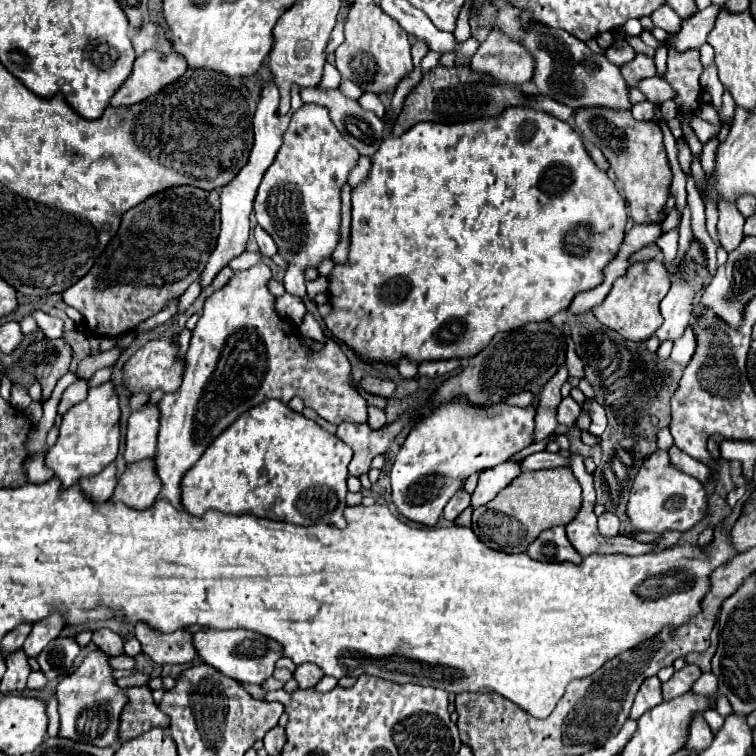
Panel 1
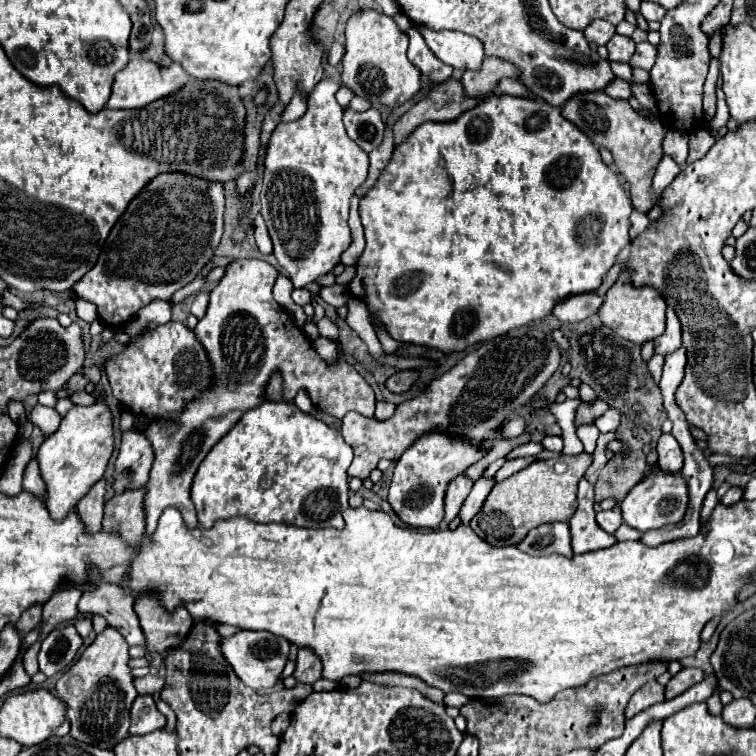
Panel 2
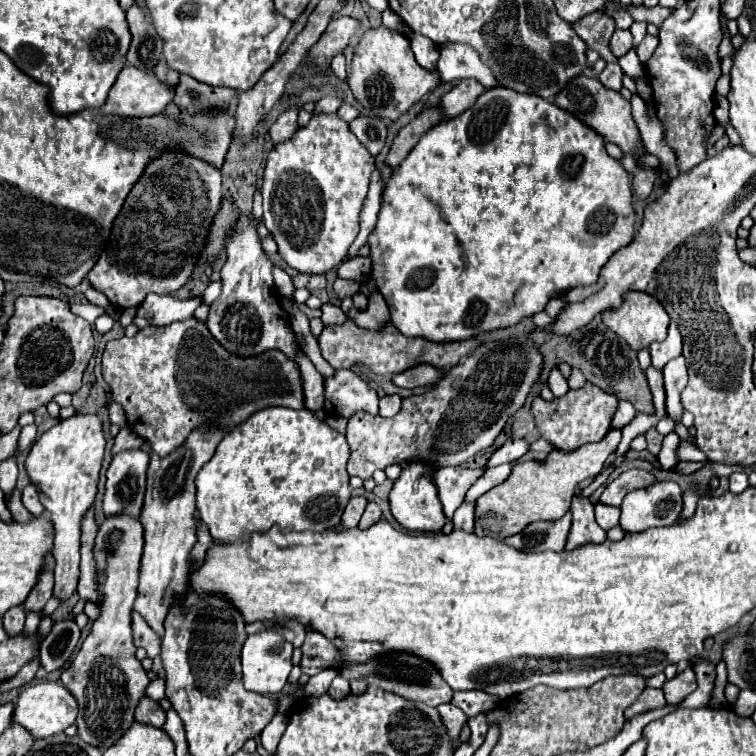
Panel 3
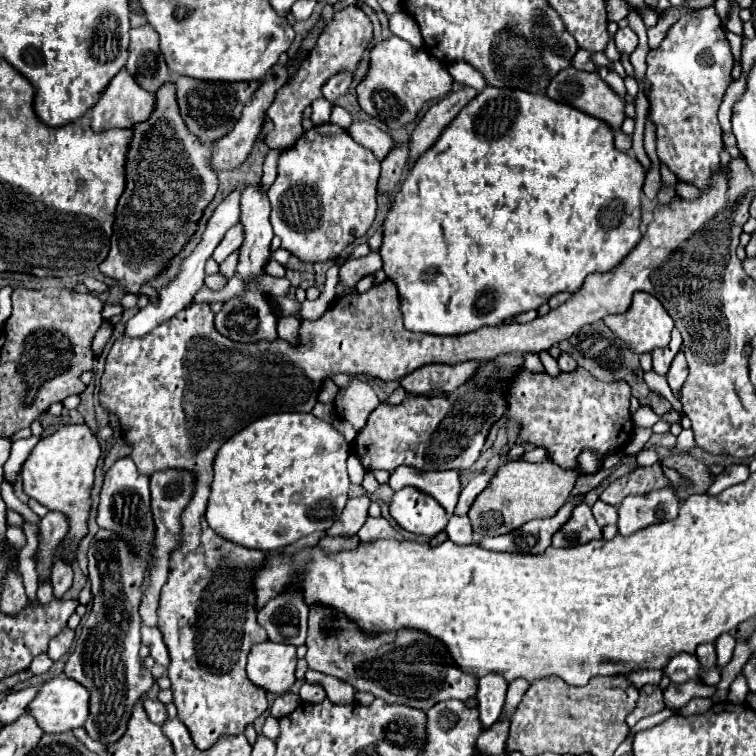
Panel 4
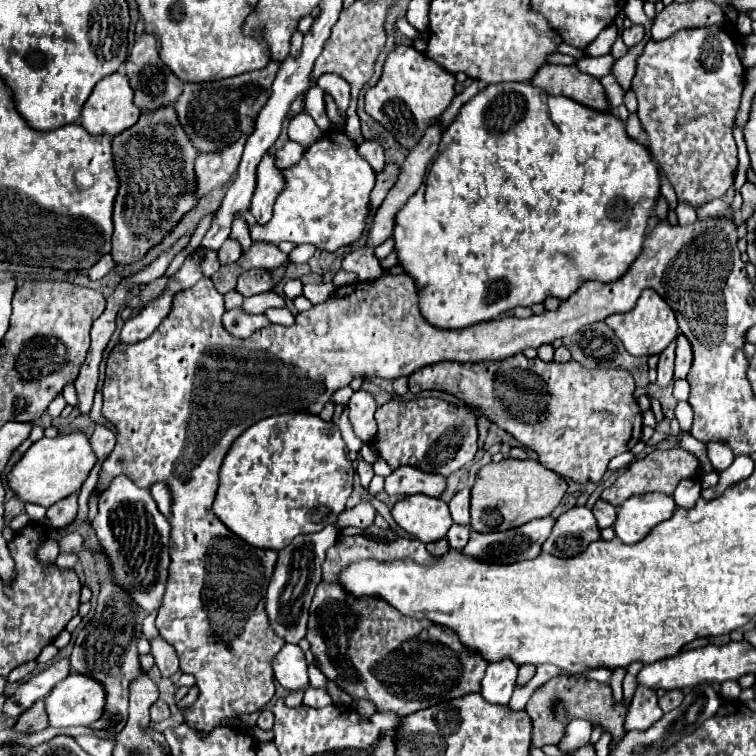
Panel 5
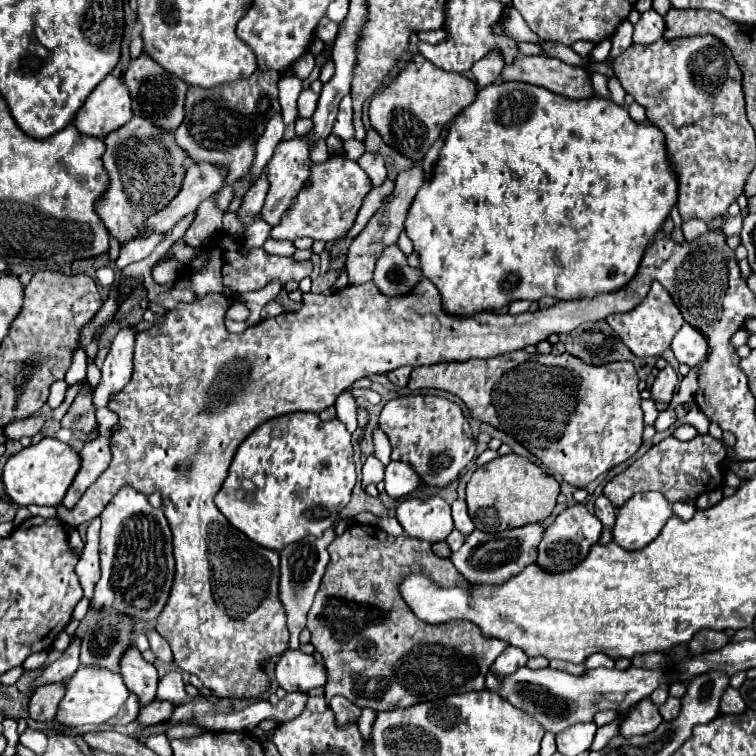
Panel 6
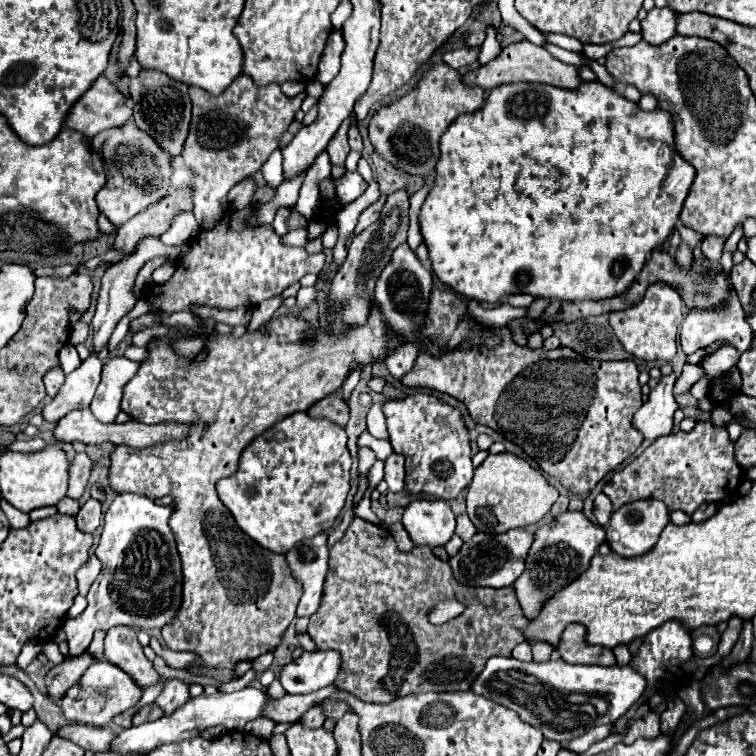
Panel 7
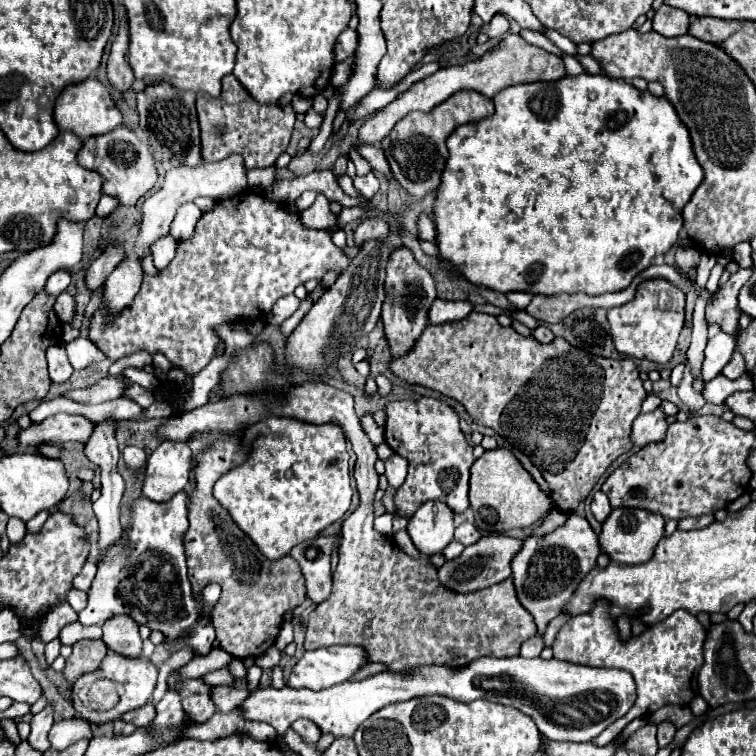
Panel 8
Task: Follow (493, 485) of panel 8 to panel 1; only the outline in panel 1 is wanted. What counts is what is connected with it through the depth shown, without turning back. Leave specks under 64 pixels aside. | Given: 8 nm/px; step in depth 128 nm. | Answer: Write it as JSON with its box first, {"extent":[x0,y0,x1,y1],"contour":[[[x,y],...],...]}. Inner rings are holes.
{"extent":[472,468,582,554],"contour":[[[550,468],[536,472],[522,472],[510,486],[506,486],[494,500],[474,508],[472,530],[492,550],[506,554],[520,554],[538,538],[542,530],[552,526],[566,526],[572,522],[582,506],[582,488],[570,468]]]}

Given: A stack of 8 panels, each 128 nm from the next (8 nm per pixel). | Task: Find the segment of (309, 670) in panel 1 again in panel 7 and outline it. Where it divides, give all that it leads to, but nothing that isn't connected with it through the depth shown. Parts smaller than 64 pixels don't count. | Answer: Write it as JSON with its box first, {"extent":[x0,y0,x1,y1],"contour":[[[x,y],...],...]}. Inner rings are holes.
{"extent":[308,518,528,704],"contour":[[[354,518],[344,538],[330,548],[330,570],[326,574],[322,602],[316,614],[310,616],[308,634],[320,650],[340,652],[346,676],[336,676],[334,686],[338,690],[346,690],[362,702],[386,704],[408,694],[470,690],[488,658],[510,656],[514,646],[524,642],[522,630],[526,626],[528,618],[512,586],[500,590],[464,586],[452,576],[450,564],[438,560],[428,546],[414,546],[410,552],[402,552],[390,532],[362,518]],[[436,600],[460,600],[466,610],[442,626],[432,626],[426,612]]]}

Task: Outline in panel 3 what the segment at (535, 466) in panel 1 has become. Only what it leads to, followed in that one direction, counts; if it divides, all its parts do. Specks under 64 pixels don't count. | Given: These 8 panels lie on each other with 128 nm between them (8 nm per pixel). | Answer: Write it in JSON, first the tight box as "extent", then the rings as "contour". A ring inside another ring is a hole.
{"extent":[466,464,514,500],"contour":[[[500,464],[500,466],[488,468],[488,470],[484,472],[484,476],[482,476],[480,480],[476,480],[476,484],[468,490],[466,500],[476,500],[480,494],[484,494],[484,492],[488,492],[490,488],[494,488],[496,484],[504,482],[504,480],[510,476],[512,466],[514,466],[514,464]]]}

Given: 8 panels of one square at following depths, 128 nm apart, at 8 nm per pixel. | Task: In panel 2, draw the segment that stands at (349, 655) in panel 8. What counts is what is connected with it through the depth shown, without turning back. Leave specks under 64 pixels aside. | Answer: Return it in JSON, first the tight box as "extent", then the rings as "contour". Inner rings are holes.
{"extent":[220,630,290,690],"contour":[[[240,630],[234,636],[220,638],[220,652],[236,672],[236,676],[250,686],[252,690],[272,690],[284,670],[284,664],[288,662],[290,644],[288,640],[280,636],[272,636],[270,632],[252,632],[252,630]]]}

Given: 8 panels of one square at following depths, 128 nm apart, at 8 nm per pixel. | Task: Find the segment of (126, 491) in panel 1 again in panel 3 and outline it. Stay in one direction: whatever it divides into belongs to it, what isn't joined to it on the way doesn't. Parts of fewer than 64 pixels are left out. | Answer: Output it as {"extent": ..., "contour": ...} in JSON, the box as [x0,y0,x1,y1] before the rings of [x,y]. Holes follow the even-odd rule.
{"extent":[62,514,150,748],"contour":[[[118,514],[118,516],[106,516],[106,520],[100,526],[100,532],[96,536],[96,562],[100,564],[100,618],[92,624],[92,632],[86,636],[80,652],[72,660],[72,664],[62,672],[62,686],[76,698],[78,702],[78,736],[100,748],[110,748],[116,740],[120,740],[126,730],[134,724],[134,710],[140,698],[144,696],[144,688],[148,686],[150,678],[142,664],[136,660],[136,646],[132,644],[132,626],[130,626],[130,610],[136,600],[138,590],[138,570],[140,570],[140,558],[144,548],[144,536],[142,536],[142,524],[140,520],[132,518],[130,514]]]}

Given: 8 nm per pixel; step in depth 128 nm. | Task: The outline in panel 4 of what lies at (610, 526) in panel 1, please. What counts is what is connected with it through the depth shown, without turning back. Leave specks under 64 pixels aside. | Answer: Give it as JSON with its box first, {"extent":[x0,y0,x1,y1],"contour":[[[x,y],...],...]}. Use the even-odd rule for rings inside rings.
{"extent":[592,500,618,526],"contour":[[[600,500],[592,506],[592,512],[594,512],[594,518],[596,518],[596,522],[598,522],[600,526],[616,524],[616,520],[618,520],[618,510],[616,510],[614,506],[610,506],[610,504],[600,502]]]}

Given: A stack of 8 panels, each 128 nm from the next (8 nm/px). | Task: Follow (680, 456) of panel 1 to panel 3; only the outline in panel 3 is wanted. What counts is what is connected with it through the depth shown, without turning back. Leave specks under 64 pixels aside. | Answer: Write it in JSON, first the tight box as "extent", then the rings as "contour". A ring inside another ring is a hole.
{"extent":[658,432,680,470],"contour":[[[670,432],[670,434],[666,434],[664,440],[662,440],[662,448],[660,448],[658,460],[660,460],[660,464],[662,464],[664,470],[672,470],[672,468],[680,462],[680,458],[678,458],[678,454],[676,454],[680,442],[674,440],[674,438],[678,438],[678,434],[676,434],[676,432]]]}

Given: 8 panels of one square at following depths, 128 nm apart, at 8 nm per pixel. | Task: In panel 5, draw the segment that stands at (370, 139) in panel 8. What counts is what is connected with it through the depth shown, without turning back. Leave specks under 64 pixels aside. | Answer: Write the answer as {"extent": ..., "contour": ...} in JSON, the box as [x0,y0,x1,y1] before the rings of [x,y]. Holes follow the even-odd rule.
{"extent":[532,64,610,112],"contour":[[[546,64],[532,80],[534,86],[546,90],[554,96],[566,96],[576,100],[582,106],[588,106],[598,112],[610,112],[604,88],[598,78],[582,72],[578,66],[556,66]]]}

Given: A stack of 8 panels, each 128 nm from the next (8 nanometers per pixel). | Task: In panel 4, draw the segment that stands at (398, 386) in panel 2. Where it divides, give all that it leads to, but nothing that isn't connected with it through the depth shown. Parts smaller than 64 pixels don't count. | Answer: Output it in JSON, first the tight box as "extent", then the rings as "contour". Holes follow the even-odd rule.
{"extent":[400,362,478,394],"contour":[[[460,362],[460,364],[426,364],[412,374],[404,376],[400,380],[400,386],[408,394],[426,394],[430,390],[440,392],[454,392],[458,386],[462,386],[474,372],[478,364],[474,362]]]}

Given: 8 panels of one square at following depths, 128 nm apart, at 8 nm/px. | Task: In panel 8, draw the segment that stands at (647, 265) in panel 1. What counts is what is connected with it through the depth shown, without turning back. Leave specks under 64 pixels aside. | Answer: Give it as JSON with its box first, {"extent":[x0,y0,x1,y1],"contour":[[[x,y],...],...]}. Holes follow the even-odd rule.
{"extent":[608,278,686,364],"contour":[[[664,278],[644,280],[638,286],[632,302],[608,310],[608,322],[616,350],[624,356],[646,358],[656,364],[670,362],[676,350],[678,334],[684,326],[684,300],[686,300],[684,292],[678,290],[672,282]]]}

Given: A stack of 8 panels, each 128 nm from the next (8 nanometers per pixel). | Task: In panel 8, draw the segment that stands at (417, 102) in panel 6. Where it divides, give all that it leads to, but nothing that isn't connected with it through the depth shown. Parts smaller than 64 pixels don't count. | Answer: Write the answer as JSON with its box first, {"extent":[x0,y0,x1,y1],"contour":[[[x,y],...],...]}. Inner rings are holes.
{"extent":[380,90,494,200],"contour":[[[460,90],[452,98],[432,108],[430,112],[410,112],[400,120],[400,124],[392,128],[392,132],[380,142],[380,148],[386,154],[392,176],[400,182],[400,186],[410,194],[412,200],[422,200],[426,192],[438,188],[448,158],[448,150],[446,150],[448,134],[456,126],[492,116],[492,112],[494,112],[494,104],[490,98],[474,90]]]}

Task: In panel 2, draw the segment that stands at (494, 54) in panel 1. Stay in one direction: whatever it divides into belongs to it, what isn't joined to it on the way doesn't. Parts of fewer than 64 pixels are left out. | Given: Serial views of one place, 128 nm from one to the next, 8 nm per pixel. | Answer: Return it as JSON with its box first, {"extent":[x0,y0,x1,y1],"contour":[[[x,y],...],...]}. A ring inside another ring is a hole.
{"extent":[462,56,520,96],"contour":[[[484,56],[482,68],[478,72],[466,70],[462,76],[462,84],[468,96],[488,96],[496,90],[502,78],[516,80],[520,78],[520,70],[508,60],[500,60],[496,56]]]}

